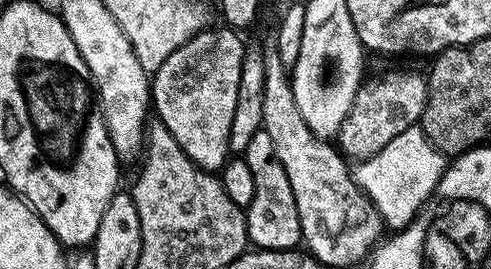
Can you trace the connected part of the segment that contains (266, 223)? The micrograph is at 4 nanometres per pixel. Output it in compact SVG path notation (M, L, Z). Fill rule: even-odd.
M261 129L246 152L246 158L250 165L250 170L254 173L254 205L246 209L248 220L248 238L253 248L261 251L290 251L301 246L304 238L302 221L298 217L298 201L294 201L294 188L290 185L290 177L286 177L286 169L282 161L278 161L278 153L274 149L274 140L270 138L270 133Z

